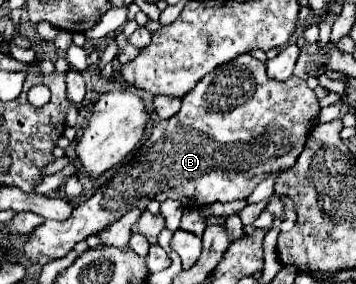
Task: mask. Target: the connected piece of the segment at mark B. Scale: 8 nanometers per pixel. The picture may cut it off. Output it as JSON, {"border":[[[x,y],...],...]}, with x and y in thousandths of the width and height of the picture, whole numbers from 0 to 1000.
{"border":[[[702,190],[663,197],[657,211],[601,239],[556,303],[511,345],[511,380],[472,423],[433,437],[421,486],[348,570],[320,620],[270,669],[258,697],[219,718],[202,761],[180,782],[129,775],[107,796],[73,866],[67,894],[84,930],[129,930],[163,908],[180,908],[225,845],[264,831],[337,775],[371,732],[410,732],[421,704],[461,711],[461,704],[500,704],[517,732],[567,732],[596,711],[657,711],[691,704],[708,669],[747,634],[758,613],[809,599],[831,556],[843,549],[871,458],[893,437],[899,366],[882,317],[865,310],[860,282],[820,268],[803,289],[781,289],[747,268],[747,239],[730,211],[708,204]]]}

